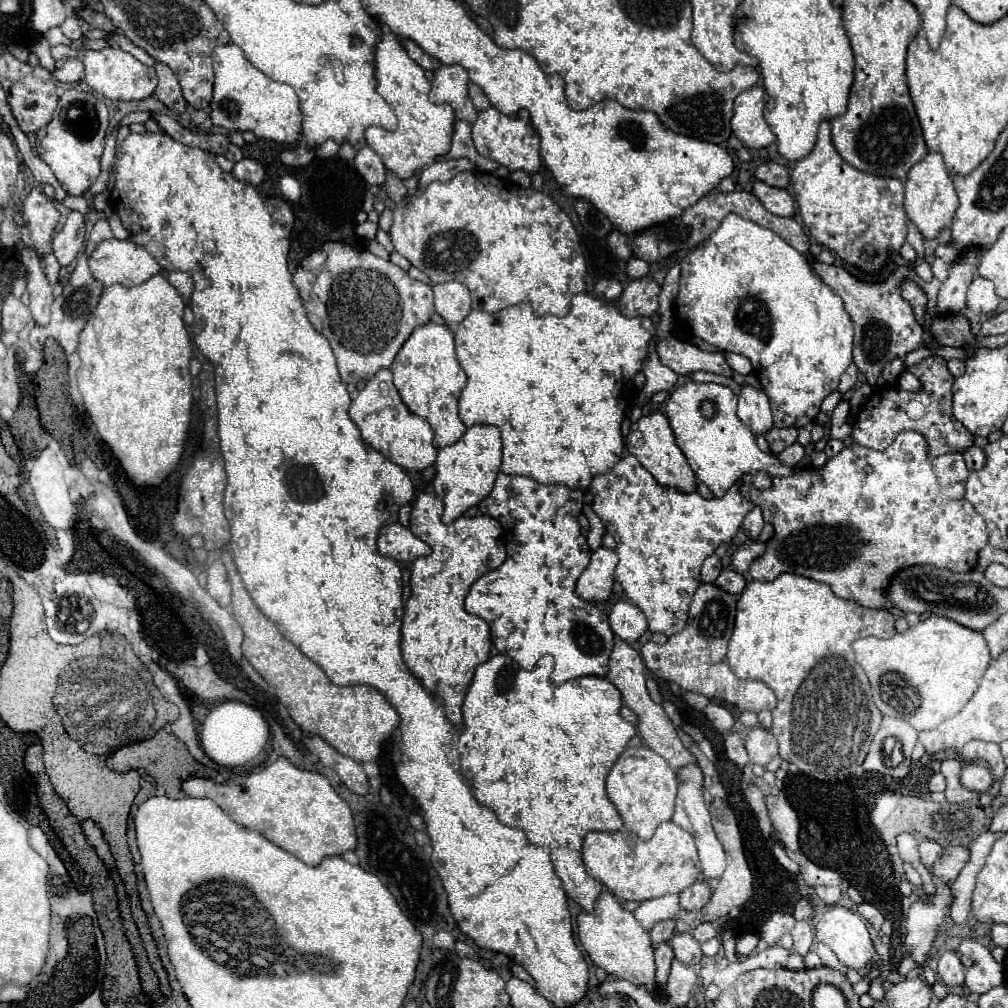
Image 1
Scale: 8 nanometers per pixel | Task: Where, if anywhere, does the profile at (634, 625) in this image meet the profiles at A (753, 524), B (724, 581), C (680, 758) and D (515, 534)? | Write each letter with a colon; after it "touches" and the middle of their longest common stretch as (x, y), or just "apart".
A: apart
B: apart
C: touches (625, 641)
D: touches (609, 624)

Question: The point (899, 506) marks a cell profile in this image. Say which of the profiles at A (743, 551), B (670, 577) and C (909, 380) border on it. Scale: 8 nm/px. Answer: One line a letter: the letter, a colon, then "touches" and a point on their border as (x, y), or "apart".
A: touches (755, 558)
B: touches (743, 496)
C: apart

